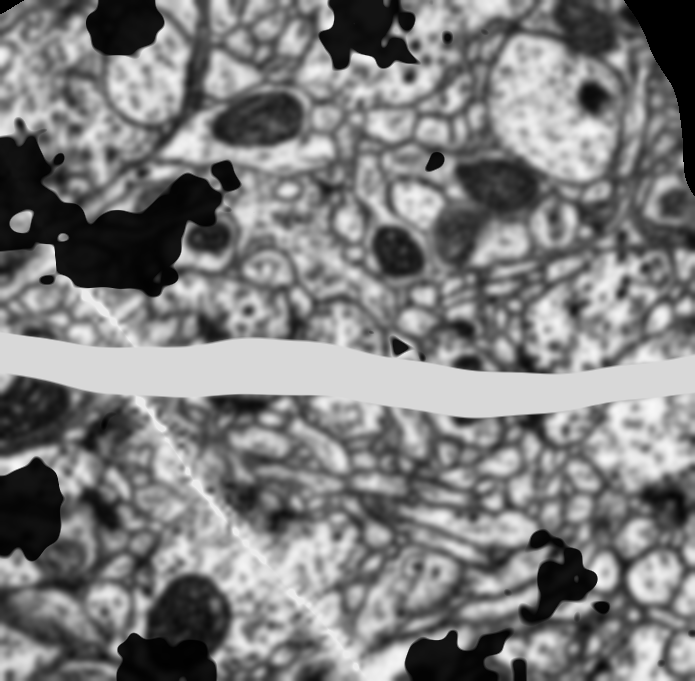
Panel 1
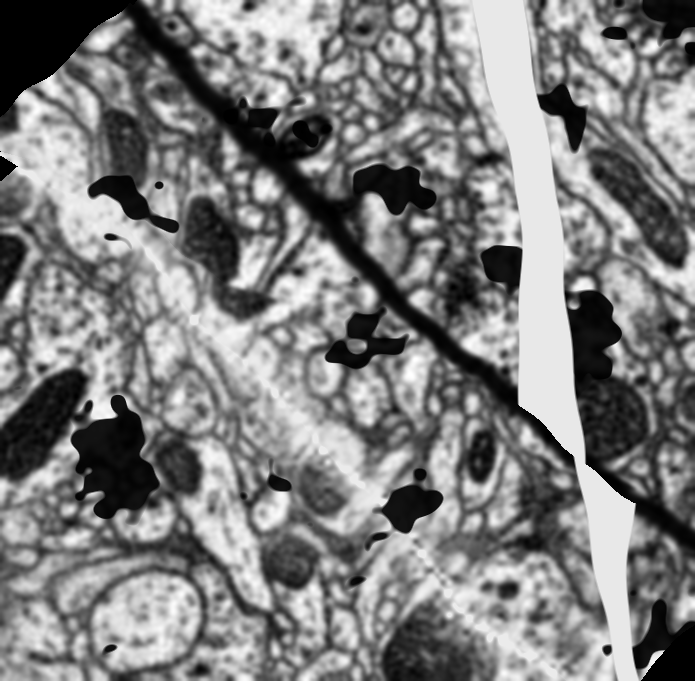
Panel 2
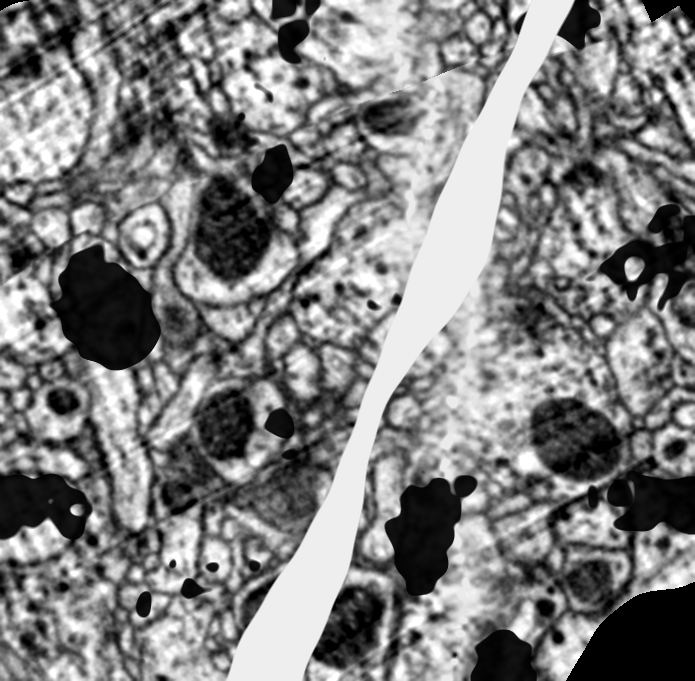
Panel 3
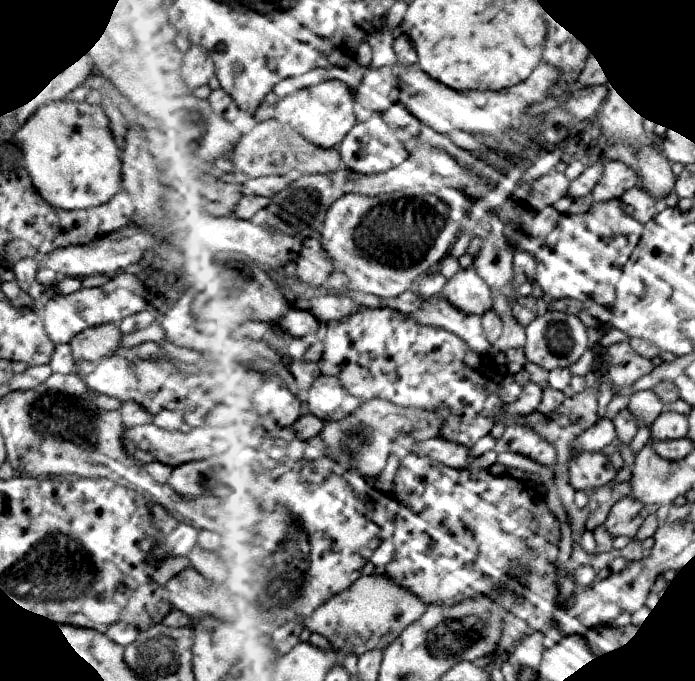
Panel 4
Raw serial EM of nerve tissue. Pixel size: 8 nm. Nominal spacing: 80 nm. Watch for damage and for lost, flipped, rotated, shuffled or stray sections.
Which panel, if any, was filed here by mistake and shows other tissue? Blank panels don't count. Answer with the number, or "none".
none

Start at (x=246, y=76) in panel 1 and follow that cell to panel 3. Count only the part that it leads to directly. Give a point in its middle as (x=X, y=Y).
(x=59, y=412)

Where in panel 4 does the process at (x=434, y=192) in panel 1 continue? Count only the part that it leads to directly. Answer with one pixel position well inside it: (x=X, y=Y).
(x=372, y=147)

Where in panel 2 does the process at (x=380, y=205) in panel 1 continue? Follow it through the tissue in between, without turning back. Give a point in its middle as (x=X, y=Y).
(x=210, y=259)

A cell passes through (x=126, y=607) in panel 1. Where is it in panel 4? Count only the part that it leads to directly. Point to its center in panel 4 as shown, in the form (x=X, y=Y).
(x=217, y=645)

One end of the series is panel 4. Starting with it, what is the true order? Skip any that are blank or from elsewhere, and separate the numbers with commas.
4, 3, 2, 1

